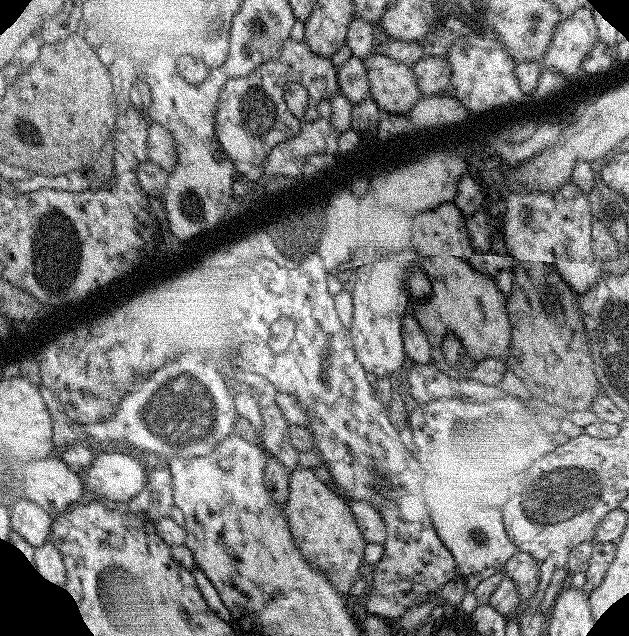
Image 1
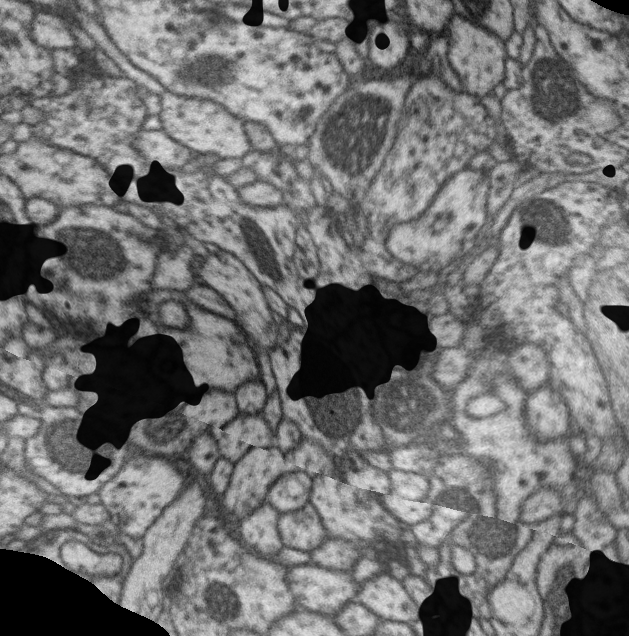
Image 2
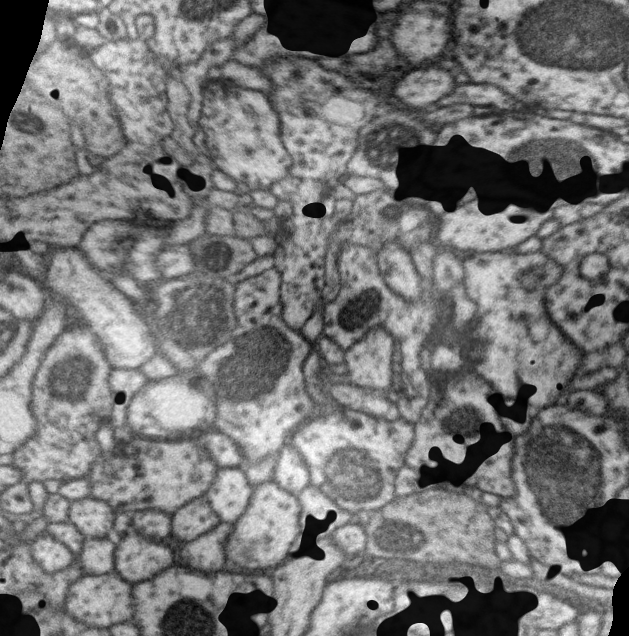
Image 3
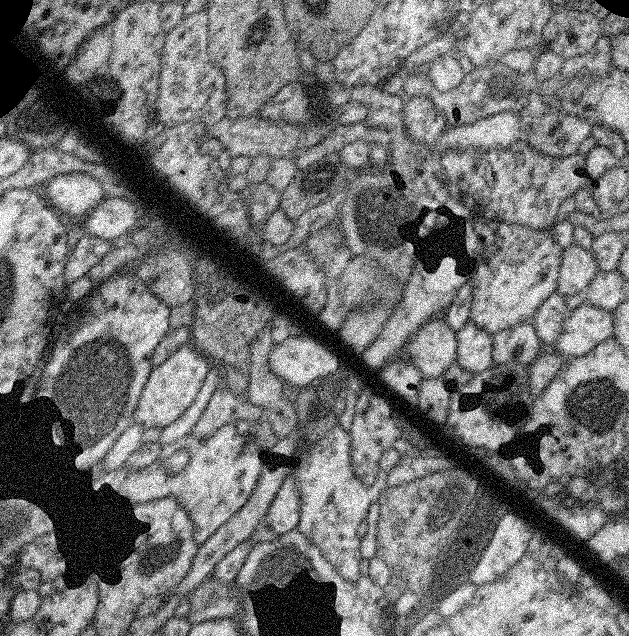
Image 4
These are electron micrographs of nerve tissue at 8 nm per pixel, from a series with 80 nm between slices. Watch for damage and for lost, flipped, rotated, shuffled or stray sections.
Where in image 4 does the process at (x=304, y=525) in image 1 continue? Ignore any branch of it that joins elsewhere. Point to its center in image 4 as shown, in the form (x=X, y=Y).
(x=170, y=390)

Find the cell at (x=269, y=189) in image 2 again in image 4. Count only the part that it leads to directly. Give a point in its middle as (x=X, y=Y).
(x=265, y=390)

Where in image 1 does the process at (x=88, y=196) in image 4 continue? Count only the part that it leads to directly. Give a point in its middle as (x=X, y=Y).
(x=52, y=484)

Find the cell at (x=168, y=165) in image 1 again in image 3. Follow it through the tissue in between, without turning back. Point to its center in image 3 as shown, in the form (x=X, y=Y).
(x=95, y=305)

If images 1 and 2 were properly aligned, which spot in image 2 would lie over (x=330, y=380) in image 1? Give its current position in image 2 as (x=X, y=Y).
(x=247, y=229)

